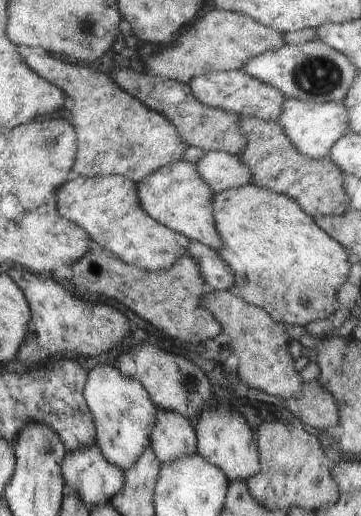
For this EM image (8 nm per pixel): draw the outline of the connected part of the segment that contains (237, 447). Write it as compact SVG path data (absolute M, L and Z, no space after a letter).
M223 402L215 403L215 407L203 407L196 423L193 424L197 438L197 451L203 459L219 467L230 481L245 481L251 475L259 473L260 457L257 449L256 435L251 433L247 419L238 411Z

